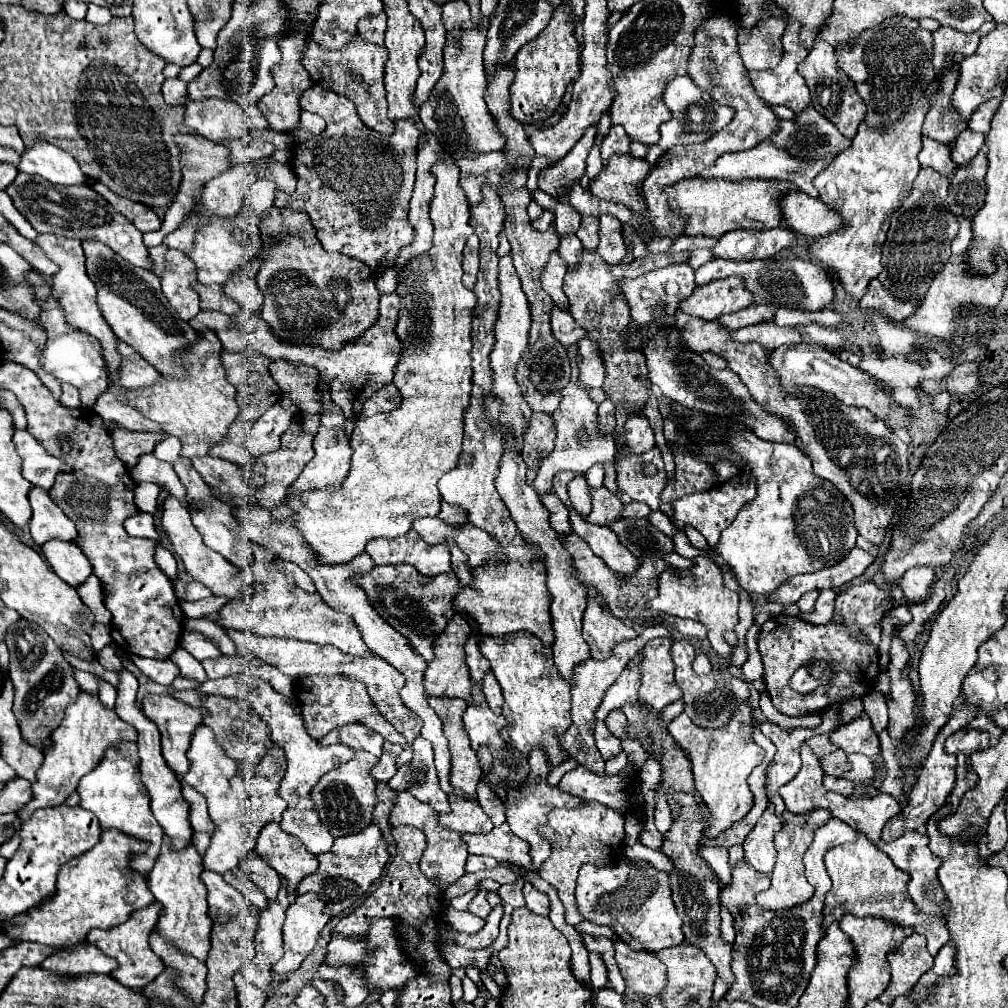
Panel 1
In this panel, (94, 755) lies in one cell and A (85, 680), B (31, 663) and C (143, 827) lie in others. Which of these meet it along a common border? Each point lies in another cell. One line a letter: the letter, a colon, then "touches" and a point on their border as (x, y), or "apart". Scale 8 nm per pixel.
A: touches (88, 693)
B: touches (67, 707)
C: touches (102, 760)

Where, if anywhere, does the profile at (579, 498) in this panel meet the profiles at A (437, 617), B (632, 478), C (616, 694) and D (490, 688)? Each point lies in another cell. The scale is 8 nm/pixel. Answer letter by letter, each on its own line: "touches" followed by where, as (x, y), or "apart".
A: apart
B: apart
C: apart
D: apart

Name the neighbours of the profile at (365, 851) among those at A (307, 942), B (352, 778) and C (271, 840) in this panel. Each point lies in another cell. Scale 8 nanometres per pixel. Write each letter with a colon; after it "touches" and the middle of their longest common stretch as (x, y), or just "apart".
A: touches (319, 899)
B: touches (354, 833)
C: touches (307, 874)

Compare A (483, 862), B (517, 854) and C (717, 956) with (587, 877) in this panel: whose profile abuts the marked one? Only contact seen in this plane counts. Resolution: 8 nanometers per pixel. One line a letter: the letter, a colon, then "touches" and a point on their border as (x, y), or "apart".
A: apart
B: apart
C: touches (675, 908)

